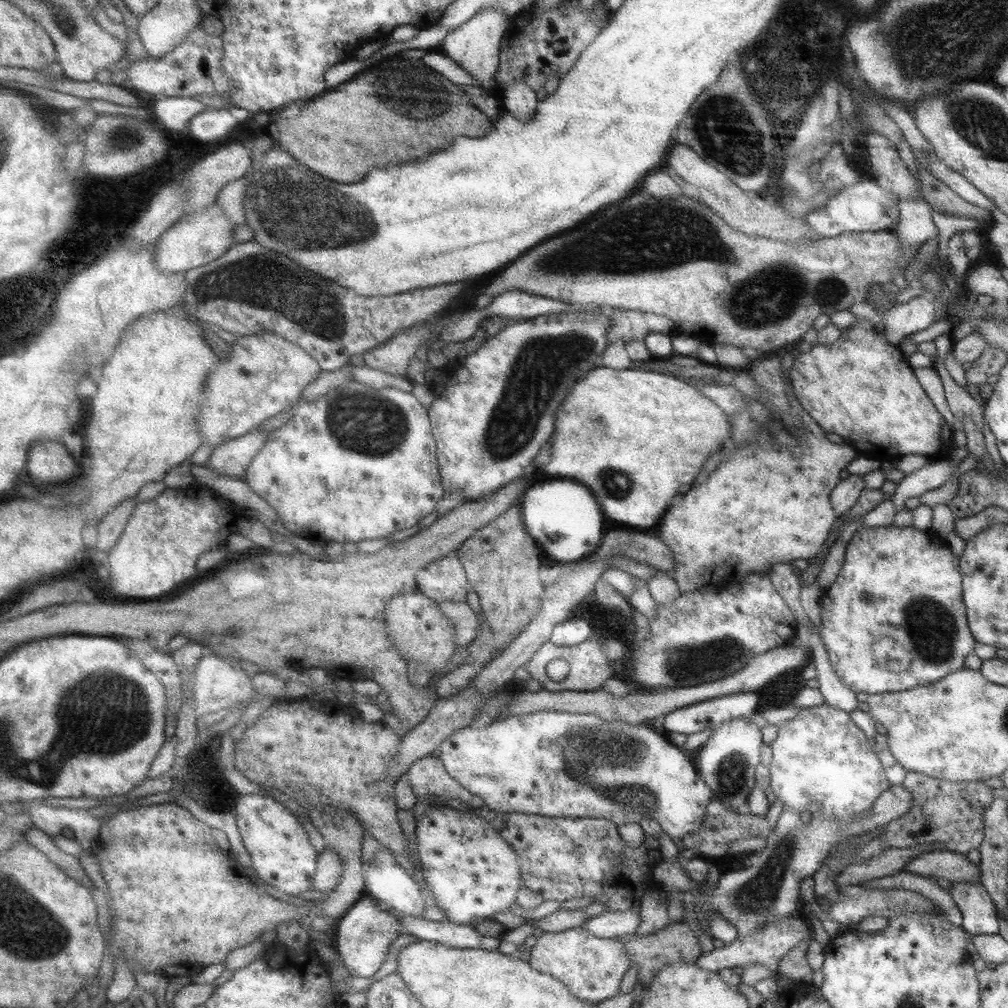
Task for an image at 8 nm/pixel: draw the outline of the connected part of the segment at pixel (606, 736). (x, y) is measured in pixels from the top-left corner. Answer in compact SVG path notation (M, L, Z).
M538 711L520 716L508 716L498 718L485 728L472 728L467 726L452 733L440 745L441 755L438 756L441 762L444 763L448 774L456 779L466 790L472 795L480 796L487 808L498 810L504 814L518 812L523 814L563 817L563 818L586 818L595 817L605 820L610 820L614 825L620 826L624 824L640 823L644 817L651 817L658 825L661 826L664 833L674 840L680 848L682 847L682 838L689 833L697 832L702 826L702 820L706 817L708 804L714 799L712 789L702 780L700 773L694 760L690 760L680 747L670 742L666 734L658 734L651 727L647 726L647 722L642 724L628 724L614 720L608 722L602 720L594 714L572 714L569 712L556 711Z

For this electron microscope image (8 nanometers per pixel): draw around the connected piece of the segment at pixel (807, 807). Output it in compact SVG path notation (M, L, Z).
M826 702L801 710L794 720L779 726L778 736L770 746L773 750L773 759L768 766L771 788L776 799L784 805L784 811L809 812L812 819L836 820L836 823L846 820L848 823L852 817L864 817L880 794L893 785L864 731L852 721L850 713Z

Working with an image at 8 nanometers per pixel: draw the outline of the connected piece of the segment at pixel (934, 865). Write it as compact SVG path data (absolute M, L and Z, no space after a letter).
M944 849L917 855L909 860L903 870L924 877L944 878L952 884L982 879L980 868L968 860L967 853Z

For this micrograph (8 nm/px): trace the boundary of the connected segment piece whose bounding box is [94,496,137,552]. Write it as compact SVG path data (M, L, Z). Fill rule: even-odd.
M136 496L127 498L113 506L104 515L104 518L101 518L101 521L97 524L98 538L94 547L96 550L110 552L124 532L128 519L132 516L136 505Z

